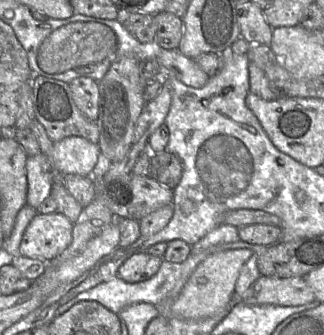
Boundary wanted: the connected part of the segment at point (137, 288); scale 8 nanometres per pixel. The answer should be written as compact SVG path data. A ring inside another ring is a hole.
M237 241L233 243L225 243L214 245L208 247L197 254L190 254L189 257L183 263L172 263L163 260L162 264L157 272L157 274L149 280L138 282L138 283L128 283L118 276L113 279L100 283L99 285L78 294L75 298L71 299L66 304L60 306L57 310L57 316L68 311L73 305L81 301L96 301L102 304L104 307L109 309L115 314L119 314L126 307L137 304L137 303L150 303L157 306L159 303L163 302L165 299L176 299L181 292L183 286L194 272L196 267L208 256L225 251L225 250L235 250L238 244L238 249L245 245L244 241Z

